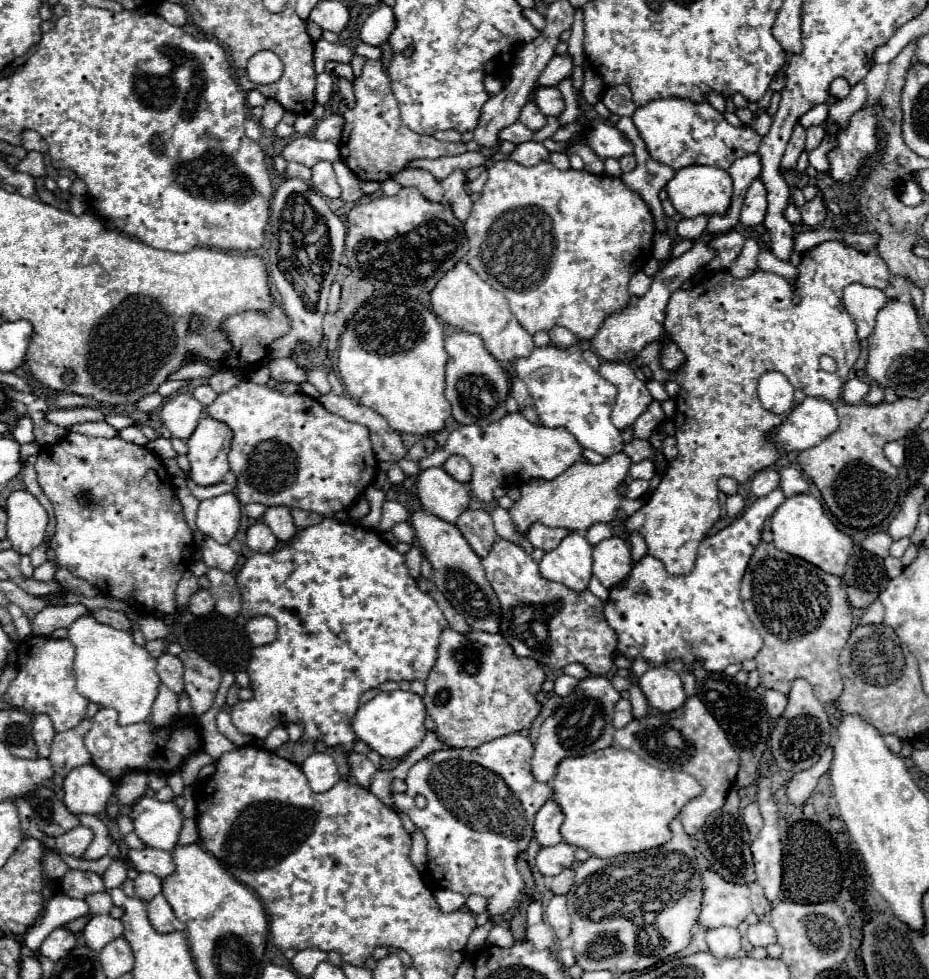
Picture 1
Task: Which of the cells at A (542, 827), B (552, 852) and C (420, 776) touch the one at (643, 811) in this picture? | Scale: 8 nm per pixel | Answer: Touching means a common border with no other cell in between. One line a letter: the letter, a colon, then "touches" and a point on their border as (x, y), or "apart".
A: touches (563, 815)
B: touches (569, 843)
C: touches (552, 789)

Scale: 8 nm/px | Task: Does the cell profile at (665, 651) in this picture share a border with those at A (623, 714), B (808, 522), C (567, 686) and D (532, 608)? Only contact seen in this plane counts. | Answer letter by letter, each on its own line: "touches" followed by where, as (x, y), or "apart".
A: apart
B: touches (777, 507)
C: apart
D: touches (612, 630)

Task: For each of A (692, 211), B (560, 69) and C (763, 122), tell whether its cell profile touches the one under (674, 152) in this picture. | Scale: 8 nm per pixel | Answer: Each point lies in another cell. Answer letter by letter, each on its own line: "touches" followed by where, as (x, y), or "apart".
A: touches (703, 165)
B: apart
C: touches (756, 131)

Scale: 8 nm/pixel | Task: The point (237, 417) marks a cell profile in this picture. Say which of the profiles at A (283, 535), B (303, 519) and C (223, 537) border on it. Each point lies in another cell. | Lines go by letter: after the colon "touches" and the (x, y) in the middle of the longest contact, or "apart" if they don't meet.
A: touches (280, 505)
B: touches (308, 511)
C: touches (238, 499)

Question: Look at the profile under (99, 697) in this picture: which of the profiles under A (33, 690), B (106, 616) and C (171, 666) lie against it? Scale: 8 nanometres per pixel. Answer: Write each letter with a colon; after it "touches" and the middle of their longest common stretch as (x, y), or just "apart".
A: touches (74, 671)
B: touches (107, 624)
C: touches (157, 672)

